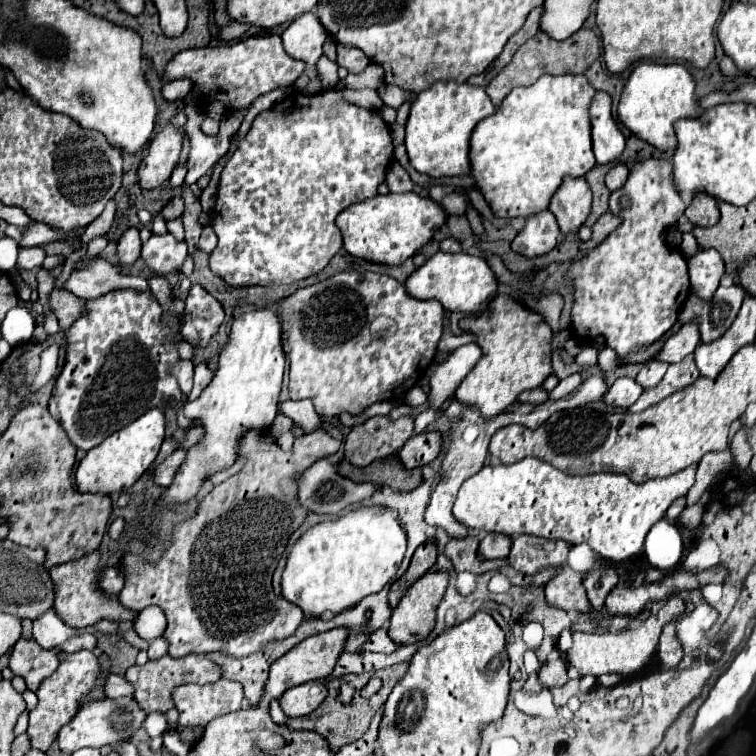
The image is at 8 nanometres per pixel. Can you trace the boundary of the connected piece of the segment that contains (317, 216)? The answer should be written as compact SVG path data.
M328 89L328 91L322 91L314 97L308 97L308 95L302 95L302 93L292 93L286 99L282 99L282 103L278 103L272 109L260 113L254 119L250 131L240 141L238 149L232 153L230 161L226 163L226 167L222 171L216 205L210 213L212 229L218 235L218 245L210 255L210 269L232 287L242 287L242 285L288 285L288 283L294 283L298 279L316 275L318 271L322 271L328 265L328 261L342 247L342 235L340 235L340 229L336 227L336 215L342 209L346 209L348 205L364 201L364 199L374 197L378 193L376 189L386 177L386 169L392 161L392 151L394 149L392 149L392 139L390 139L390 125L376 111L362 109L362 107L356 107L356 105L348 105L346 101L342 101L338 89Z

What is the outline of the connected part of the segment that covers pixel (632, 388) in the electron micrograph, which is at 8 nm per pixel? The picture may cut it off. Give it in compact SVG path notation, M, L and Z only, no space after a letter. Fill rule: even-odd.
M622 377L622 379L616 379L614 385L606 391L604 395L604 401L612 407L622 407L622 409L628 409L630 405L634 405L638 401L638 397L642 395L642 387L630 379L630 377Z

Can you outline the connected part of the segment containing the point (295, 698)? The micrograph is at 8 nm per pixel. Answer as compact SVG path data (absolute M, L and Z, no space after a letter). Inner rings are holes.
M308 681L304 685L296 685L288 689L278 701L282 711L288 717L302 717L312 713L328 695L324 681Z

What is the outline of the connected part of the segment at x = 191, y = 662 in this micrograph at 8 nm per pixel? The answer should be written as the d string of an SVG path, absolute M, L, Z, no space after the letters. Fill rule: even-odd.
M164 655L162 659L156 659L156 661L148 661L146 665L134 665L126 671L126 679L134 685L134 699L138 701L140 709L148 713L154 713L154 711L168 711L174 707L172 699L170 699L170 691L178 685L184 685L184 683L200 683L200 685L206 685L206 683L212 683L212 681L218 681L220 679L220 671L218 667L214 667L214 663L210 663L206 657L202 655L186 655L186 657L180 657L180 659L174 659L170 655Z

